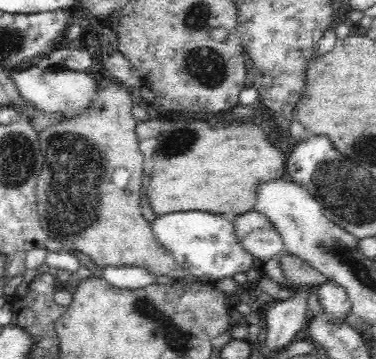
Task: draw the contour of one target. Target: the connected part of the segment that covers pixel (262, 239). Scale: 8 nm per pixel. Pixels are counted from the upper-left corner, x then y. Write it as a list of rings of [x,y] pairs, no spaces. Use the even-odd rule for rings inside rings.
[[[249,211],[235,218],[235,233],[240,244],[259,263],[284,253],[284,243],[269,218],[257,211]]]

